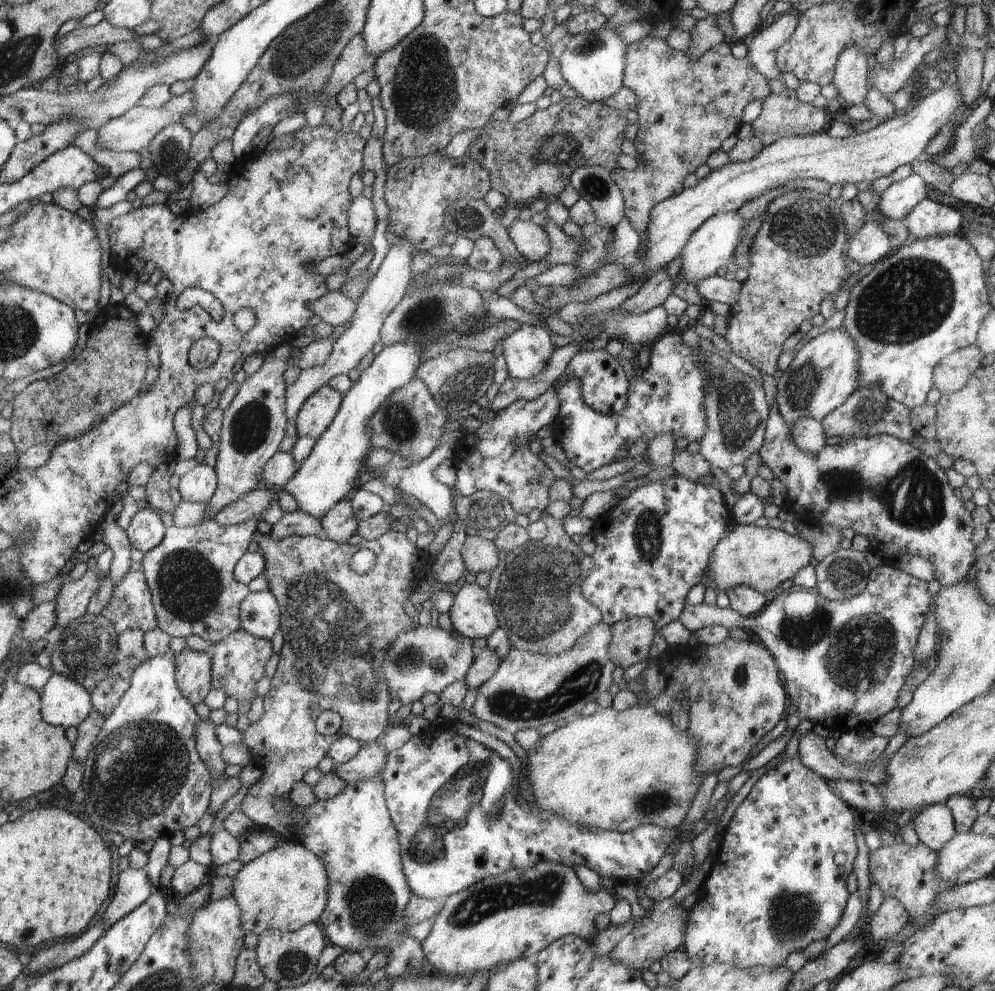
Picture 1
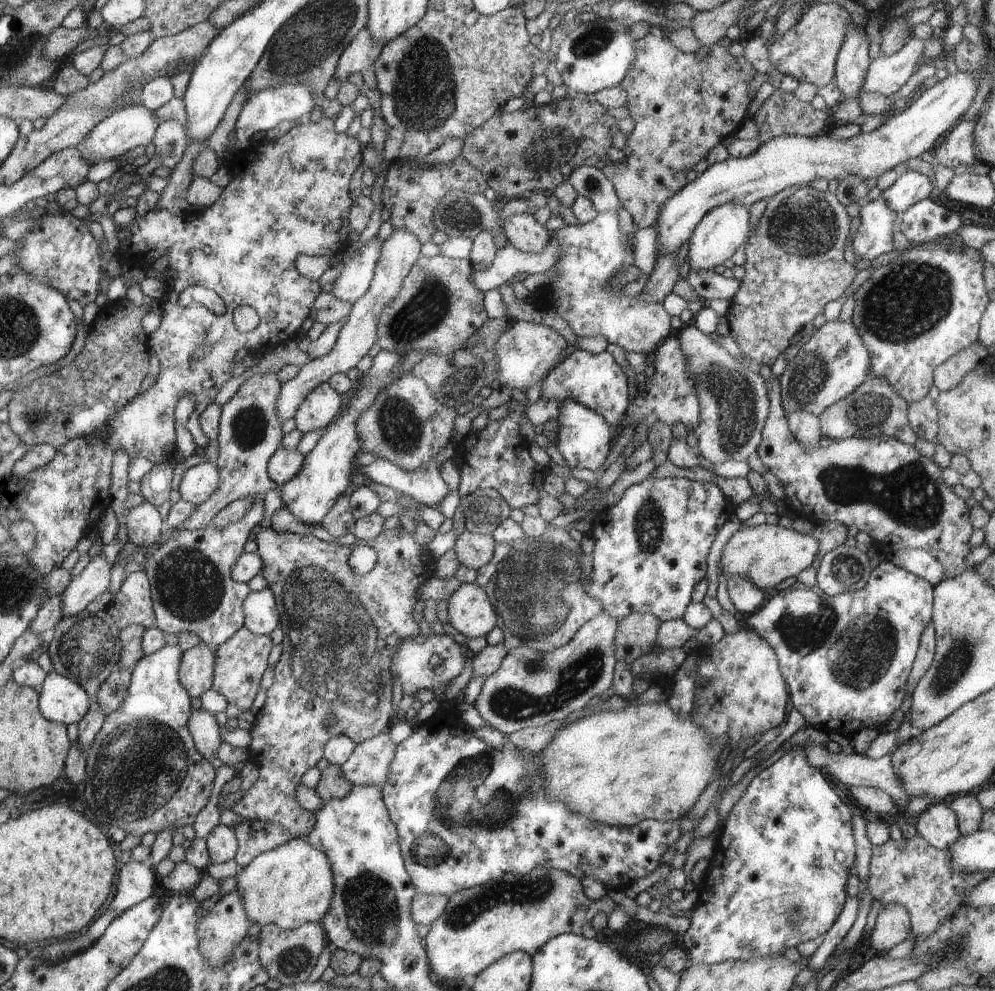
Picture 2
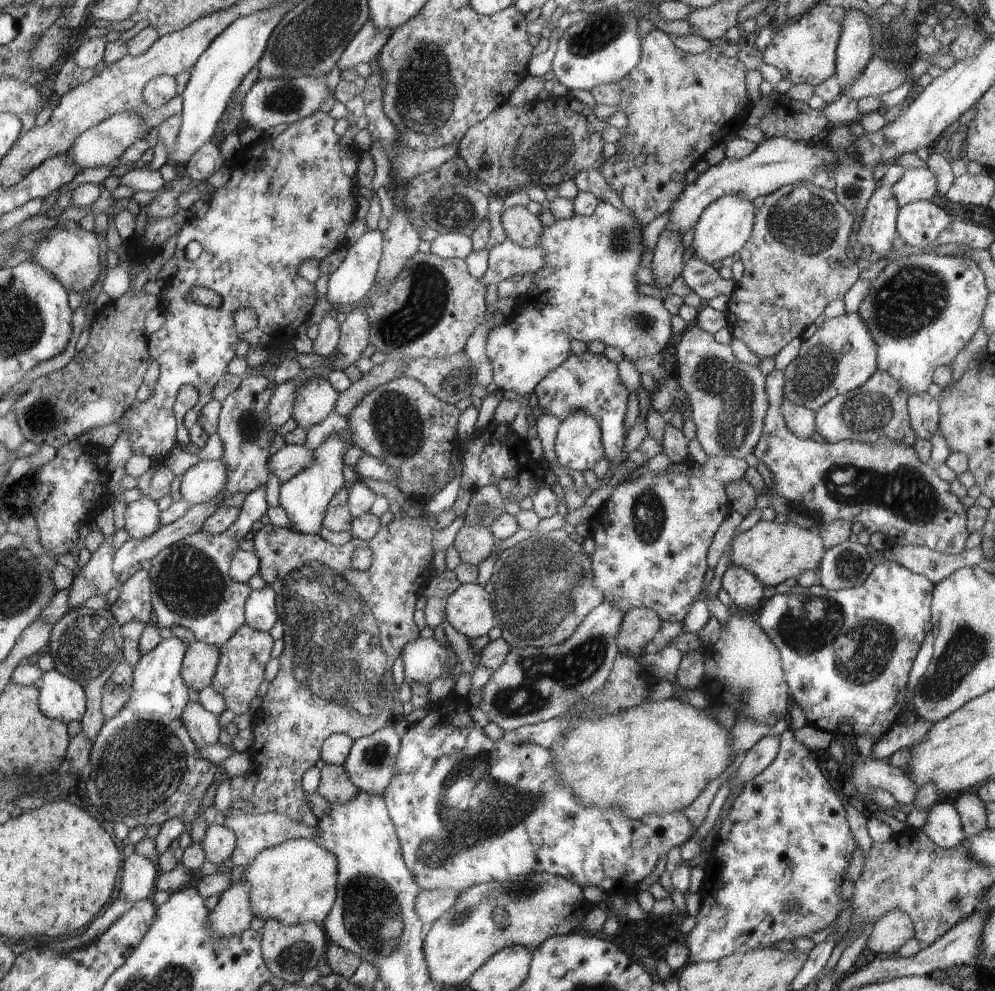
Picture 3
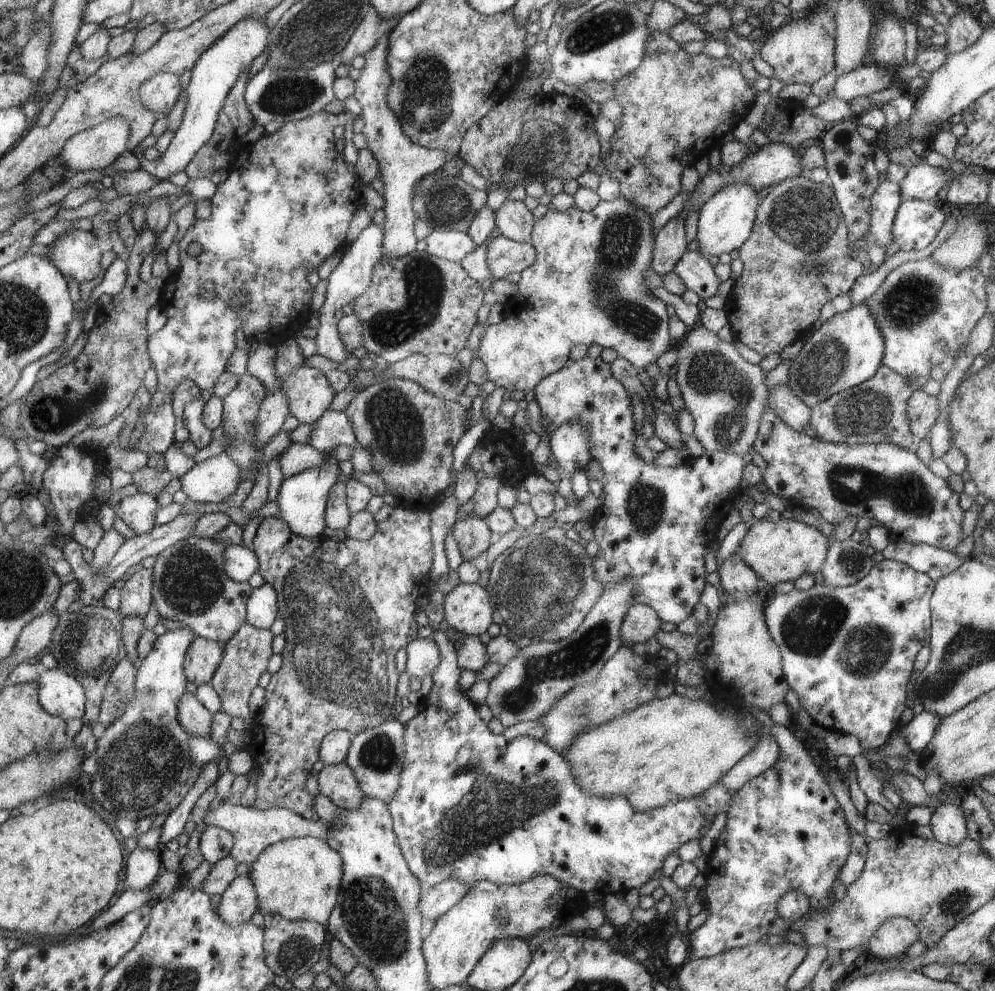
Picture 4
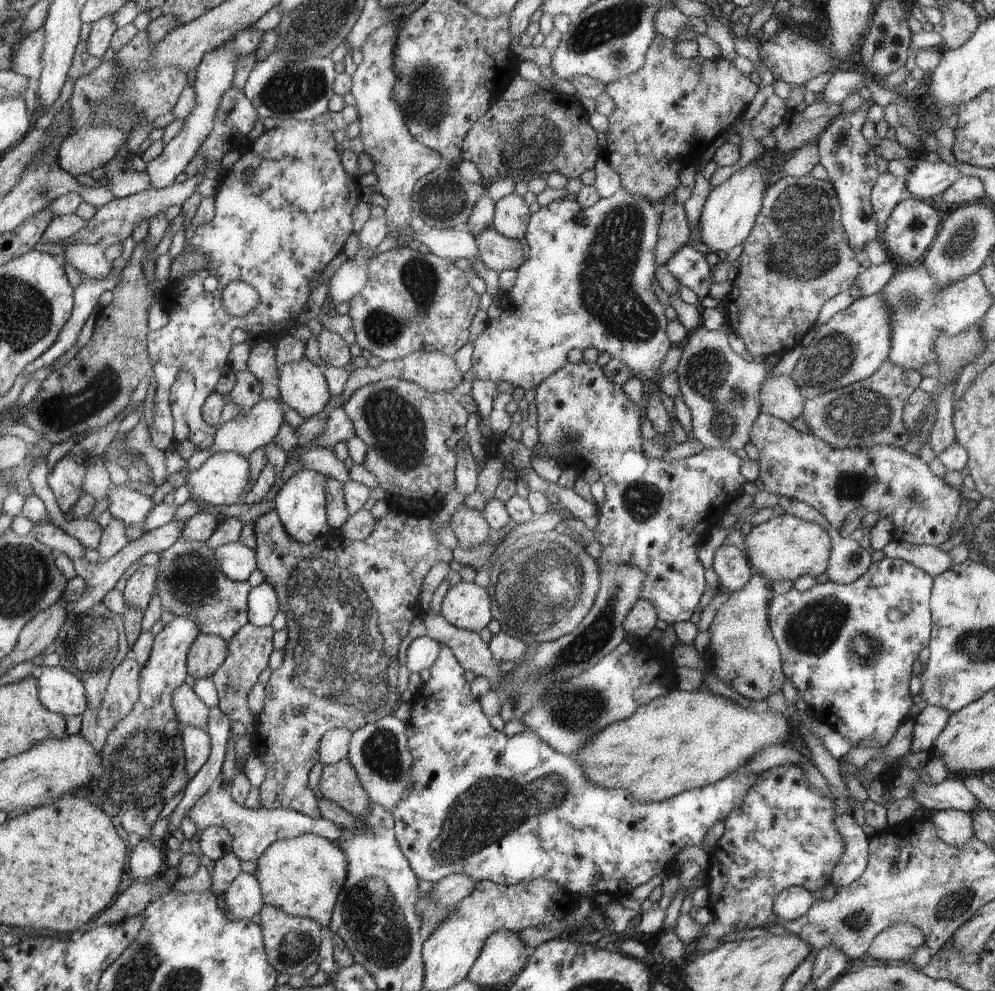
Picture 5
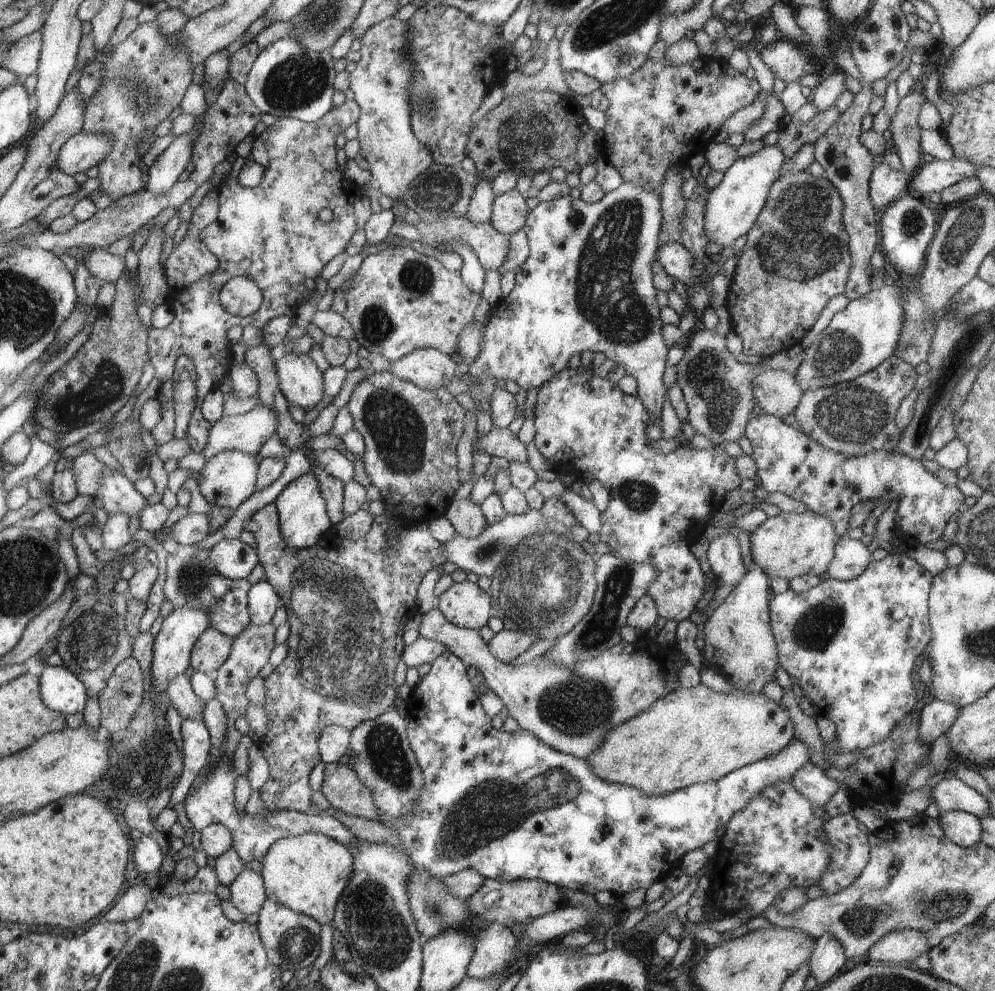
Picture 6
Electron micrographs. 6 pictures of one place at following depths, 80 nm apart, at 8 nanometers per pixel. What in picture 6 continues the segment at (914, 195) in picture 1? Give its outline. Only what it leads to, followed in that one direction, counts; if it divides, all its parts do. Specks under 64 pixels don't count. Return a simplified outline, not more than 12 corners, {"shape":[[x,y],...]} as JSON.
{"shape":[[953,156],[933,159],[911,173],[918,197],[974,177],[977,166]]}

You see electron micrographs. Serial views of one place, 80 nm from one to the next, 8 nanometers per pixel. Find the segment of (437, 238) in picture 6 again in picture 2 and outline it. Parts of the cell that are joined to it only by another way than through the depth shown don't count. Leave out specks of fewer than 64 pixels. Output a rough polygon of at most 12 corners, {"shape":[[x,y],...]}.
{"shape":[[556,238],[540,253],[508,244],[496,250],[490,268],[473,272],[486,293],[518,274],[551,270],[561,252]]}

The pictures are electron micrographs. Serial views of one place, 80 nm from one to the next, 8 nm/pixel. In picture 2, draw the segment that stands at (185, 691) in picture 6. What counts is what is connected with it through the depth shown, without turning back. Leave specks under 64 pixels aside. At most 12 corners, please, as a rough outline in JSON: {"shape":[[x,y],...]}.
{"shape":[[193,710],[189,730],[198,752],[220,764],[218,748],[224,743],[215,716]]}

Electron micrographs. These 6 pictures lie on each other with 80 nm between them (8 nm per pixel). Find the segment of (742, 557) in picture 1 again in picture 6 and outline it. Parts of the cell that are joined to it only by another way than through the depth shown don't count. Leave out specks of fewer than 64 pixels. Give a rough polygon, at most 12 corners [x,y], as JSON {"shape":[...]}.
{"shape":[[781,511],[751,532],[770,578],[822,576],[839,535],[812,512]]}

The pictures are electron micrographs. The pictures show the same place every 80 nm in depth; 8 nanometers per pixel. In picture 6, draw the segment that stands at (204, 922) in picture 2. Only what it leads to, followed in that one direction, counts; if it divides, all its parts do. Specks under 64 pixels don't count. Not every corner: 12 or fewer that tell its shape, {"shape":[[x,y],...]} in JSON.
{"shape":[[245,868],[229,901],[246,916],[267,899],[263,876]]}

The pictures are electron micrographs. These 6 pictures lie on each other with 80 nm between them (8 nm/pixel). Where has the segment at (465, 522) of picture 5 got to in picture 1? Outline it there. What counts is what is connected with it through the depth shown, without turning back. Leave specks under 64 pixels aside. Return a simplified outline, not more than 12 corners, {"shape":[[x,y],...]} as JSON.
{"shape":[[466,536],[462,558],[467,572],[494,570],[500,562],[493,541]]}

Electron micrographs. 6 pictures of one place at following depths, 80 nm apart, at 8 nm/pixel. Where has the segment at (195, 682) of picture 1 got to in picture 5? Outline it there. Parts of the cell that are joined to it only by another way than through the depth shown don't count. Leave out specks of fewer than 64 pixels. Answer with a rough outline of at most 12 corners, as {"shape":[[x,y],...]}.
{"shape":[[201,633],[188,673],[210,679],[229,653],[222,637]]}

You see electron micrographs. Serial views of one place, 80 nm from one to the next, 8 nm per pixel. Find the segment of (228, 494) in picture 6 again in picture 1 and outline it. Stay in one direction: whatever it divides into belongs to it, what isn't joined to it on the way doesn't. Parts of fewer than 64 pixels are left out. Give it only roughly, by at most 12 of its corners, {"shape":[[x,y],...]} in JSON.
{"shape":[[202,463],[180,478],[182,501],[206,503],[216,469]]}

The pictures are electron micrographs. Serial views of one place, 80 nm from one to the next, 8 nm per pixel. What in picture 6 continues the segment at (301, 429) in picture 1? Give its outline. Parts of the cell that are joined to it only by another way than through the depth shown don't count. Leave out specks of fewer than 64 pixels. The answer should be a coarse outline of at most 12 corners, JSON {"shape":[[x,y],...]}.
{"shape":[[310,355],[274,362],[288,404],[306,412],[324,398],[325,379]]}

